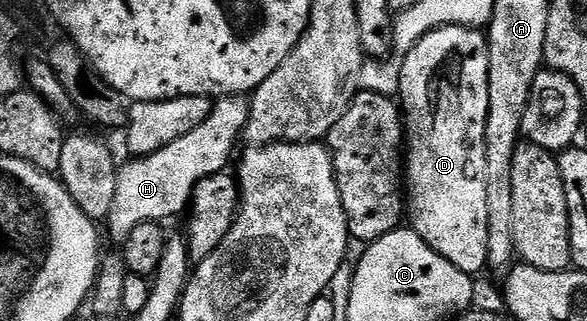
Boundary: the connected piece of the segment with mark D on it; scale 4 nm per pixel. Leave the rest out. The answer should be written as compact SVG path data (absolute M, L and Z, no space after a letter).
M447 25L441 29L430 31L409 53L403 54L400 61L400 91L399 104L402 106L404 131L406 134L406 217L410 222L412 232L417 233L423 241L442 259L454 263L461 271L469 275L485 272L488 263L488 248L486 235L486 119L490 107L490 91L488 90L488 72L490 59L488 58L488 39L479 28L466 25Z

